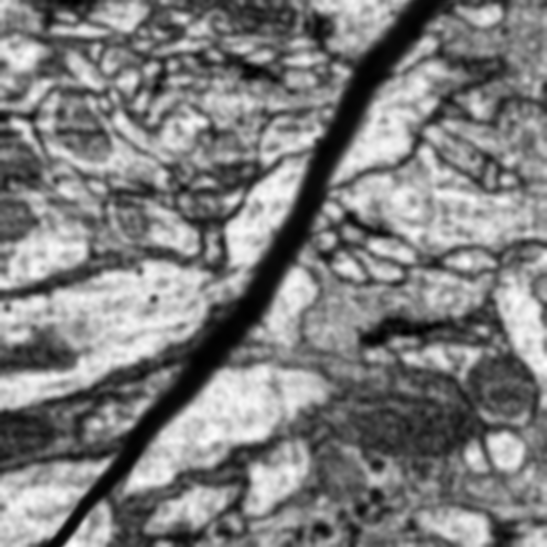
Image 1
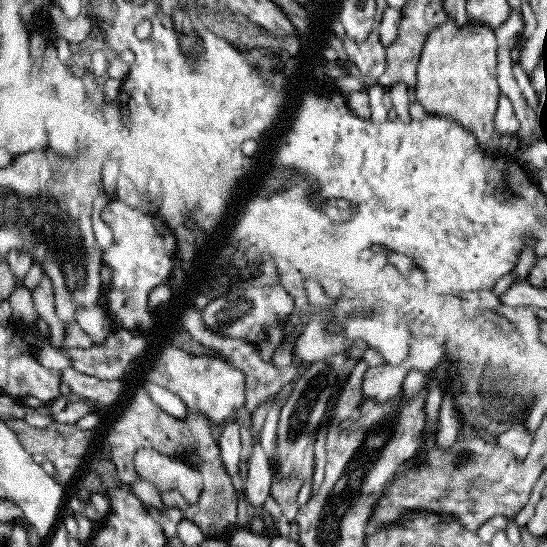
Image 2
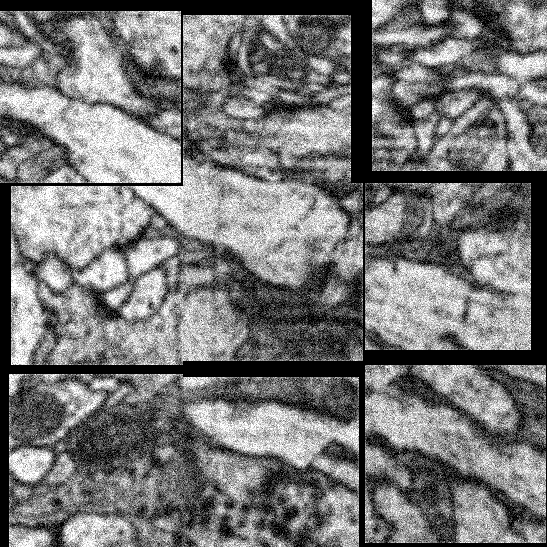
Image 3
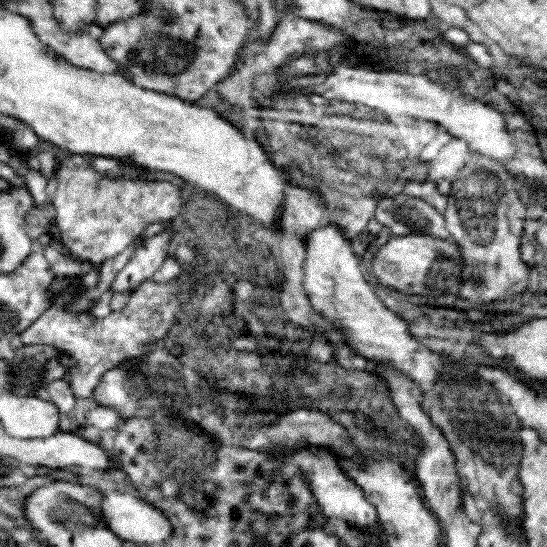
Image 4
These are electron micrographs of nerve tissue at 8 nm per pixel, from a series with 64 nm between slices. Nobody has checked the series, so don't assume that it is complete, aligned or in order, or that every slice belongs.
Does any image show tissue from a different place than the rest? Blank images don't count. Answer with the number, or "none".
2

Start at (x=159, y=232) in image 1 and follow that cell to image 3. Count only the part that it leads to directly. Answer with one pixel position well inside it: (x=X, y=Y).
(x=404, y=217)

